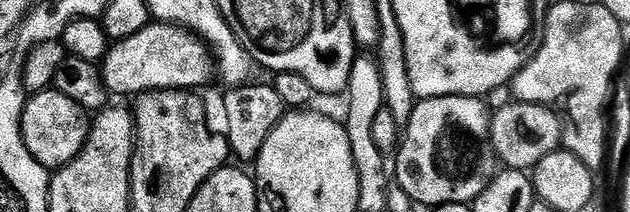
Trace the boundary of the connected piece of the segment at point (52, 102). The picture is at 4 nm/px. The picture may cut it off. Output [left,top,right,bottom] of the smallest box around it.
[23,88,89,171]

